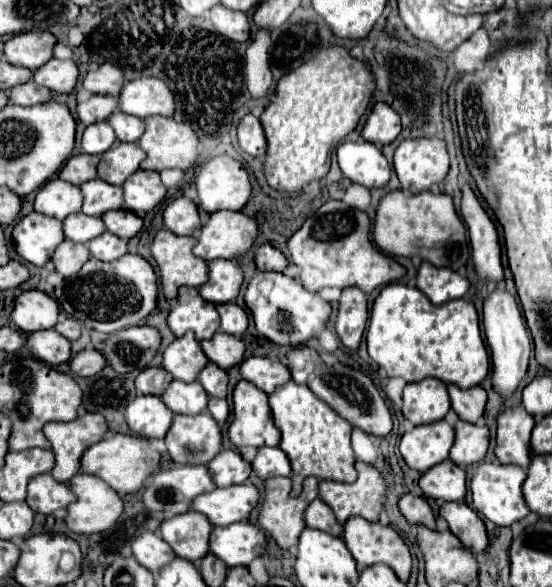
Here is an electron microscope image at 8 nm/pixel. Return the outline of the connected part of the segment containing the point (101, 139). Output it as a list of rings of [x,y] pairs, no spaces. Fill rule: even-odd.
[[[108,122],[90,124],[82,136],[82,148],[88,154],[104,154],[116,142],[116,134]]]

